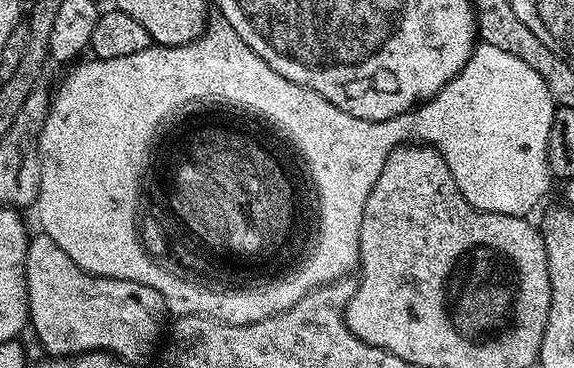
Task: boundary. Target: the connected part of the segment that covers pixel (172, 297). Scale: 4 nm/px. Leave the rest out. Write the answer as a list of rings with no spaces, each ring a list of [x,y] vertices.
[[[223,17],[209,18],[208,26],[205,27],[202,34],[194,42],[186,45],[178,45],[177,47],[153,45],[142,49],[142,53],[130,53],[130,57],[114,57],[113,59],[92,57],[89,60],[89,63],[77,62],[72,68],[77,67],[61,81],[56,95],[54,91],[51,96],[48,116],[42,125],[42,133],[40,134],[40,188],[34,204],[34,212],[36,211],[37,217],[40,218],[39,230],[48,234],[50,239],[58,245],[58,248],[62,249],[70,257],[70,260],[74,261],[74,264],[78,265],[86,274],[101,275],[106,278],[122,278],[123,281],[134,281],[139,285],[148,285],[151,289],[156,289],[162,295],[167,310],[176,317],[204,315],[208,319],[217,319],[220,323],[229,323],[230,325],[246,325],[254,321],[262,321],[266,317],[280,315],[286,309],[290,309],[315,287],[320,287],[322,284],[335,279],[343,279],[349,273],[355,272],[360,261],[360,230],[362,229],[362,213],[366,209],[366,197],[370,197],[370,189],[374,189],[374,181],[378,181],[378,173],[382,173],[382,165],[386,165],[386,157],[390,157],[390,153],[395,147],[403,147],[409,143],[423,143],[436,148],[442,153],[446,165],[450,165],[450,173],[454,173],[454,181],[458,185],[462,197],[466,197],[466,201],[470,201],[470,205],[474,205],[474,209],[486,213],[531,216],[531,211],[543,201],[548,186],[554,183],[554,176],[548,164],[548,142],[550,141],[552,118],[556,116],[557,104],[553,100],[546,81],[530,65],[526,65],[526,61],[522,61],[522,57],[514,57],[514,53],[506,53],[506,49],[498,49],[489,43],[481,42],[476,46],[464,68],[433,99],[426,99],[420,106],[414,107],[410,111],[403,111],[398,117],[390,117],[381,123],[354,117],[350,113],[338,109],[338,105],[326,101],[326,97],[314,93],[310,88],[294,85],[294,81],[286,81],[286,77],[282,77],[282,73],[274,73],[274,69],[270,69],[270,65],[266,65],[266,61],[262,61],[262,57],[258,57],[258,53],[254,53],[254,49],[250,49],[250,45],[246,45],[246,41],[242,41],[242,37],[238,37],[238,33],[234,33],[232,26]]]

